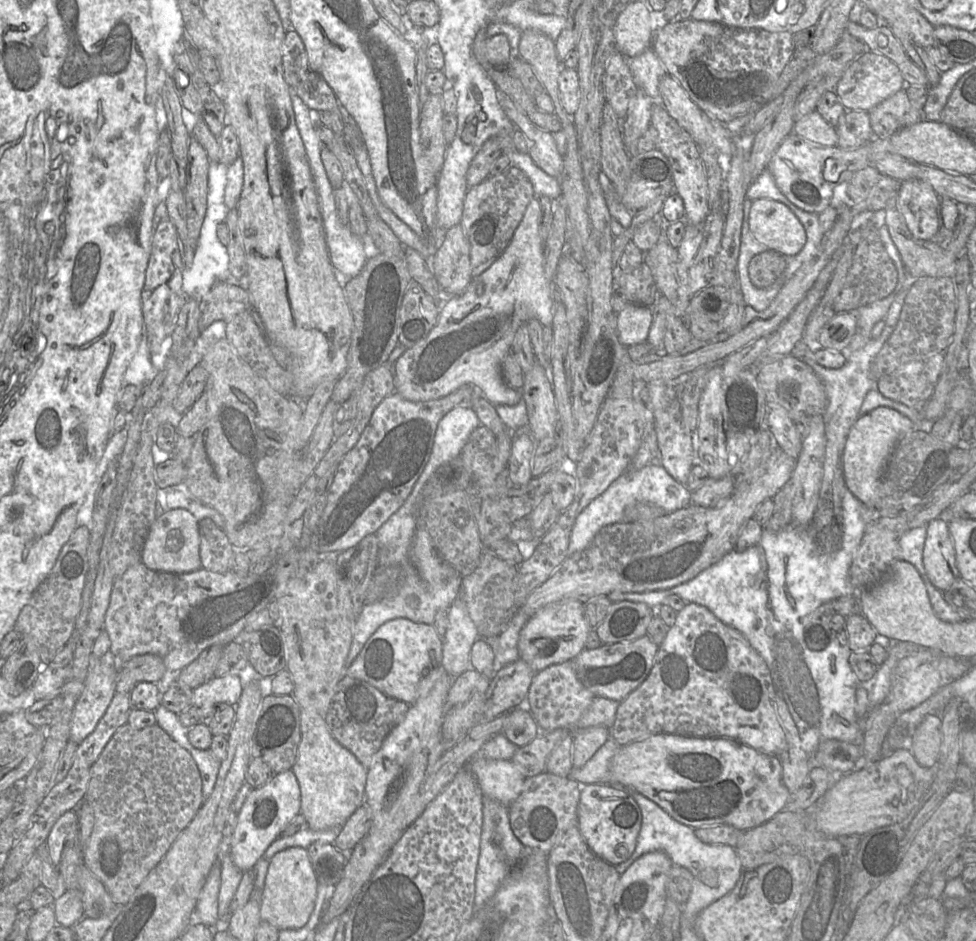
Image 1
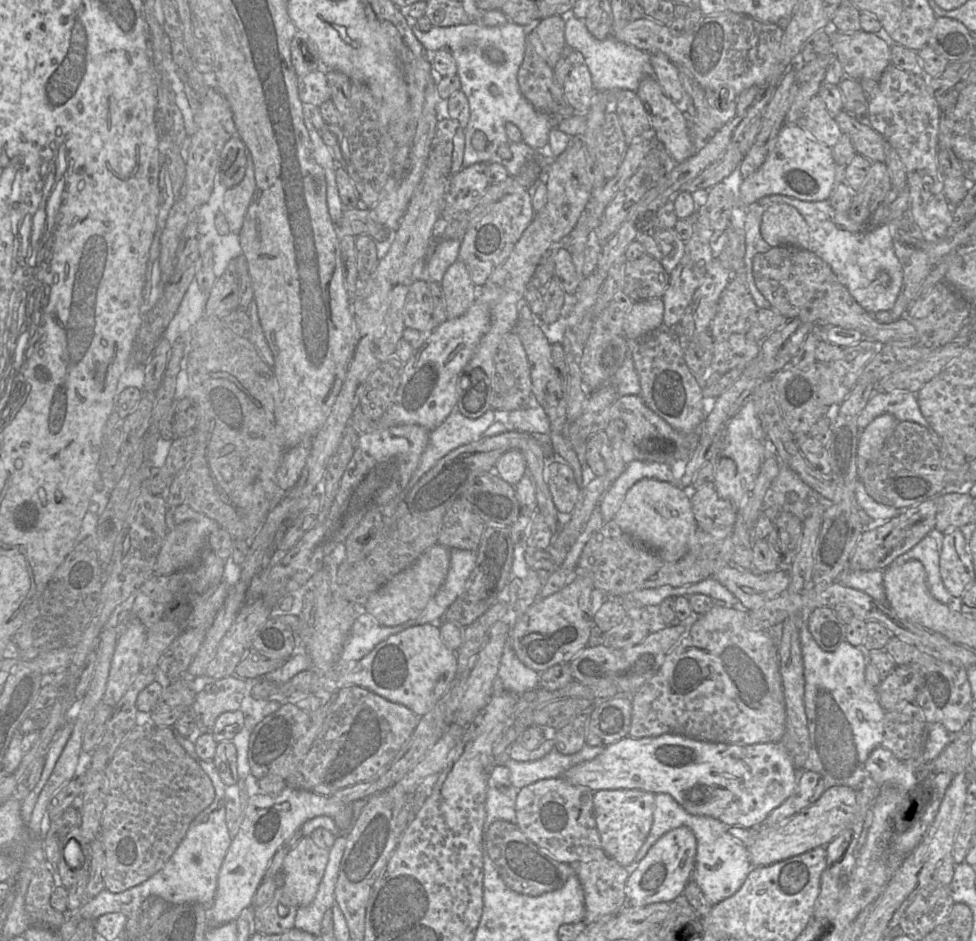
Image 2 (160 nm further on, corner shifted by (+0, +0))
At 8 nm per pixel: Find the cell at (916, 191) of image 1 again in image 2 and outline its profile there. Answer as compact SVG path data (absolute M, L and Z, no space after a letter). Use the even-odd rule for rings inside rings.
M890 64L878 79L878 86L869 97L867 122L880 133L900 156L906 170L906 183L909 188L908 211L923 239L938 242L946 234L953 219L953 207L943 192L943 182L938 170L939 130L942 111L938 100L928 91L928 78L925 74L916 75Z

